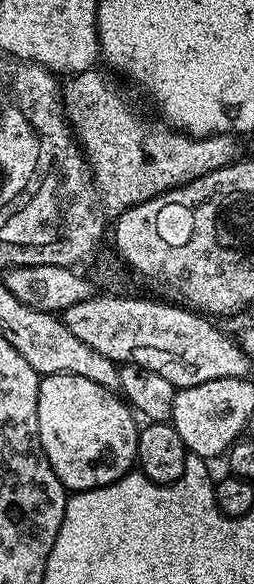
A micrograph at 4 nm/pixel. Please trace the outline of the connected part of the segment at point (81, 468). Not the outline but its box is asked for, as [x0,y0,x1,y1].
[37,374,139,491]

